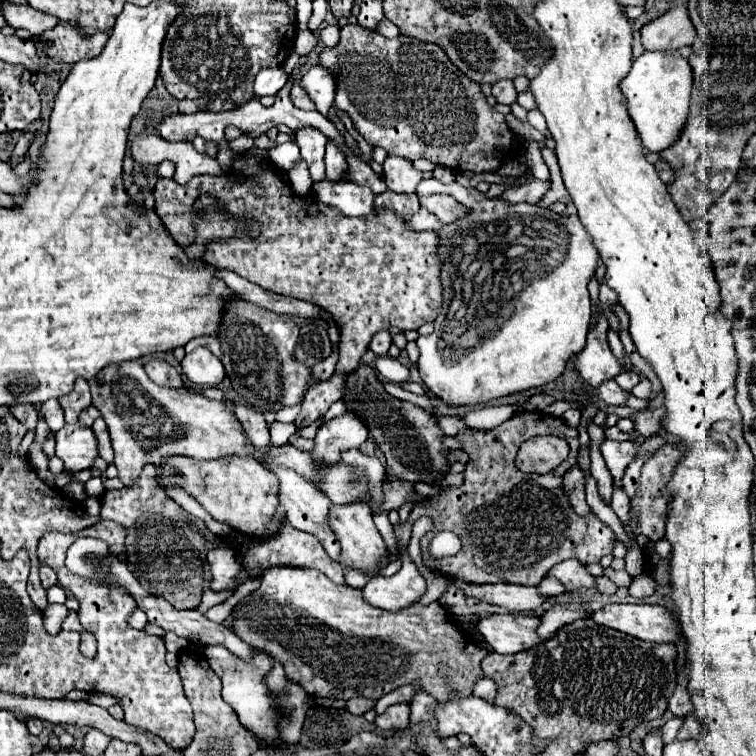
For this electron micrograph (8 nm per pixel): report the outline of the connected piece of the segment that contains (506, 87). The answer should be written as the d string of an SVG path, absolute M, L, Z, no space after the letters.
M502 79L496 85L492 85L492 95L496 97L498 103L512 105L516 101L516 89L514 89L514 85L512 85L510 79Z

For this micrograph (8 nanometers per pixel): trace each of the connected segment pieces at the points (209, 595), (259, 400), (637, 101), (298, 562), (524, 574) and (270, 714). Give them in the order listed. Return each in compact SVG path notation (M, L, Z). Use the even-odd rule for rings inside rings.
M206 589L206 591L202 593L202 603L200 603L198 611L200 611L200 613L206 613L210 607L214 607L214 605L218 605L218 603L222 603L220 593L218 593L218 591L210 591L210 589Z
M230 297L224 301L216 337L222 345L222 363L232 381L232 389L250 409L268 413L282 407L294 407L304 399L308 389L320 383L312 369L294 357L298 325L288 315L274 313L240 297Z
M646 51L634 59L630 73L620 81L620 91L626 97L626 109L642 139L642 145L648 151L658 153L676 141L682 125L686 123L692 91L692 69L680 51Z
M284 525L276 535L270 535L266 539L256 539L248 545L248 551L244 555L244 563L250 571L250 577L256 577L260 575L262 569L266 569L268 565L294 565L294 567L312 567L312 569L318 569L322 571L328 579L336 581L336 583L344 583L344 573L342 573L342 567L328 557L328 553L324 551L322 543L318 541L316 535L312 533L306 533L302 529L296 529L292 525Z
M522 411L494 429L464 429L456 435L456 439L470 455L464 471L464 483L460 487L442 487L438 495L422 499L404 523L392 525L398 549L408 547L412 523L422 515L430 515L434 519L434 529L420 539L424 565L466 583L538 585L538 581L546 577L548 569L564 559L574 557L588 565L598 563L604 555L612 553L616 545L614 531L602 523L594 511L584 517L576 515L562 487L564 473L578 457L576 429L548 413ZM532 435L558 435L566 439L570 443L568 459L556 471L546 475L522 473L516 467L516 453ZM438 531L452 531L460 537L462 549L454 557L432 559L428 555L428 545Z
M206 647L204 651L210 667L218 673L222 679L222 697L230 703L230 707L236 711L240 723L250 729L256 737L262 737L262 741L270 741L270 745L276 745L274 741L274 729L270 729L270 721L274 721L274 701L270 701L270 693L266 693L266 685L262 685L262 673L270 669L270 661L266 657L258 657L258 661L242 663L238 657L234 657L226 647Z

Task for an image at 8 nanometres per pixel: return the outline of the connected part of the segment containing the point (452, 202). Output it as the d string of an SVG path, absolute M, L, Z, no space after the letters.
M436 193L436 195L420 195L420 207L434 213L442 223L454 221L458 215L466 213L466 207L462 207L454 197Z

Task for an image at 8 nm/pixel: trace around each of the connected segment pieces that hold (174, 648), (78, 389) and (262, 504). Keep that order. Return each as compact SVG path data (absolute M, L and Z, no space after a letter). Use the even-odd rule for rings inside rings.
M166 633L164 635L164 643L166 643L166 649L170 651L170 653L182 653L190 643L186 641L186 639L182 639L182 637L178 637L176 633Z
M78 377L76 383L74 383L74 389L68 395L62 395L60 397L60 405L64 409L66 423L78 423L80 411L92 405L92 397L90 397L88 383L82 377Z
M172 455L172 457L162 459L162 463L158 467L162 469L162 477L160 477L162 489L166 489L166 487L184 489L212 515L212 519L224 521L224 523L232 525L234 529L250 533L254 537L262 537L262 533L274 533L274 529L278 529L278 527L270 525L270 519L280 509L278 497L276 497L278 479L274 477L274 473L270 469L266 469L254 457L250 457L250 455L246 455L246 457L230 455L230 457L218 457L218 459L212 459L212 461L204 461L204 459L194 459L194 457L186 457L186 455Z

